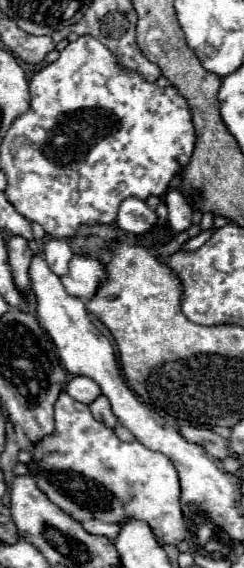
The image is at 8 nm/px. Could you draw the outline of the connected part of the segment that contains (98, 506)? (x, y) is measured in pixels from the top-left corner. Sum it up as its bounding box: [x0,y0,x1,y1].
[30,391,186,545]

